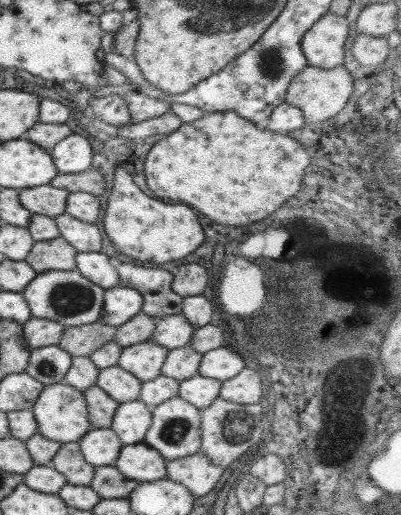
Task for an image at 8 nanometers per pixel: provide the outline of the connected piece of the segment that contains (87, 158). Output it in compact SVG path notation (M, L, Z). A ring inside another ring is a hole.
M72 134L59 141L50 154L61 173L79 173L92 167L91 161L96 150L90 139Z

